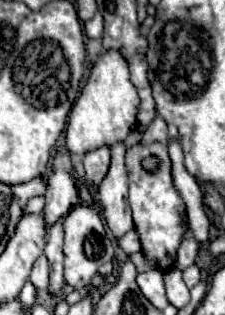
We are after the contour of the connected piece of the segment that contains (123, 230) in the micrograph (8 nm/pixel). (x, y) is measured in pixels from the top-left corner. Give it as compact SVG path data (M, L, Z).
M125 146L111 148L111 168L99 184L99 206L111 234L121 238L133 230L131 208L127 204L127 172L125 172Z

